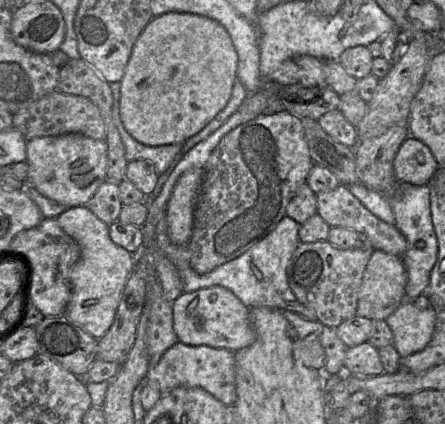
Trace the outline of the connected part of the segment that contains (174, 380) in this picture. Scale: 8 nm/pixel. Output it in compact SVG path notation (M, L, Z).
M179 341L162 355L157 364L149 367L146 381L156 385L163 394L177 387L202 388L226 406L234 406L237 400L235 365L233 351Z

